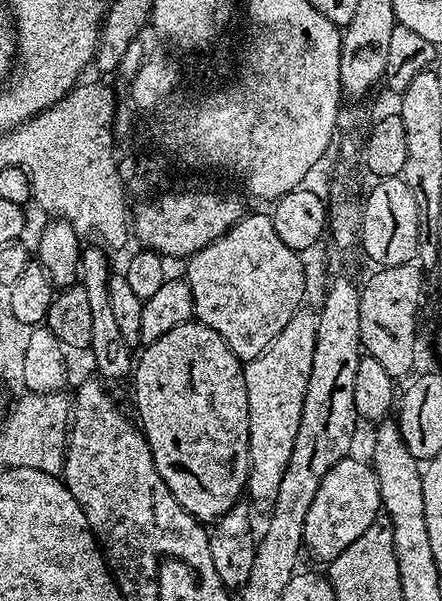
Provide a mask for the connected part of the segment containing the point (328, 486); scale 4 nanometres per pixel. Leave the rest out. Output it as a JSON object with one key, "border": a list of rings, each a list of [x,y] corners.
{"border":[[[355,458],[338,462],[326,474],[326,478],[322,478],[322,486],[318,486],[318,494],[314,494],[314,502],[310,502],[310,511],[306,514],[303,547],[306,549],[307,555],[309,552],[314,559],[324,560],[323,562],[331,562],[334,558],[338,558],[338,554],[342,554],[342,550],[346,550],[346,546],[350,546],[350,542],[362,538],[362,534],[366,534],[369,526],[377,523],[381,512],[380,483],[371,463],[364,461],[363,464],[362,461],[355,460]]]}

